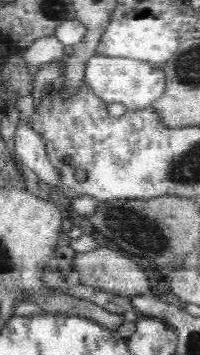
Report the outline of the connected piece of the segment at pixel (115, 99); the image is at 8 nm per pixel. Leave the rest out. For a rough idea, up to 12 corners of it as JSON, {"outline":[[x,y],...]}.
{"outline":[[97,54],[84,82],[107,105],[148,108],[167,78],[151,63]]}

